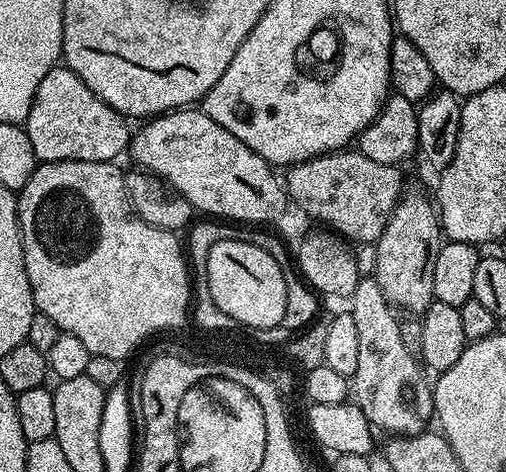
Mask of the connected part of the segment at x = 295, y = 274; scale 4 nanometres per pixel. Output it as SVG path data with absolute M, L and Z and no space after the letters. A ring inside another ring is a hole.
M200 221L194 222L188 228L187 236L189 235L189 243L187 239L187 259L194 268L204 268L211 245L219 245L219 241L227 241L228 239L238 239L239 241L247 241L251 245L259 245L263 249L267 249L267 253L271 253L271 257L275 257L275 261L279 261L279 269L283 269L283 281L287 285L287 309L285 310L284 330L289 330L289 333L297 333L309 326L309 324L317 318L319 307L317 300L319 295L301 277L298 268L295 266L294 256L291 254L289 247L281 241L276 234L268 235L265 229L250 229L248 226L233 228L234 224L229 221Z

